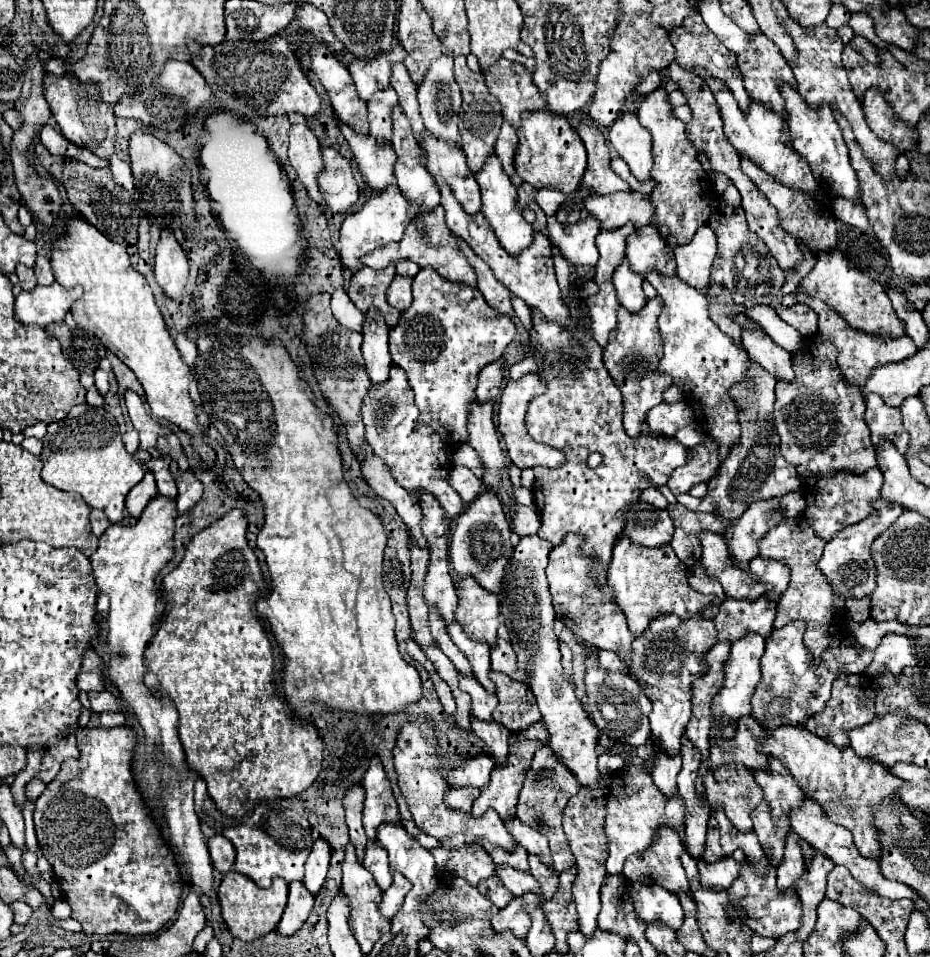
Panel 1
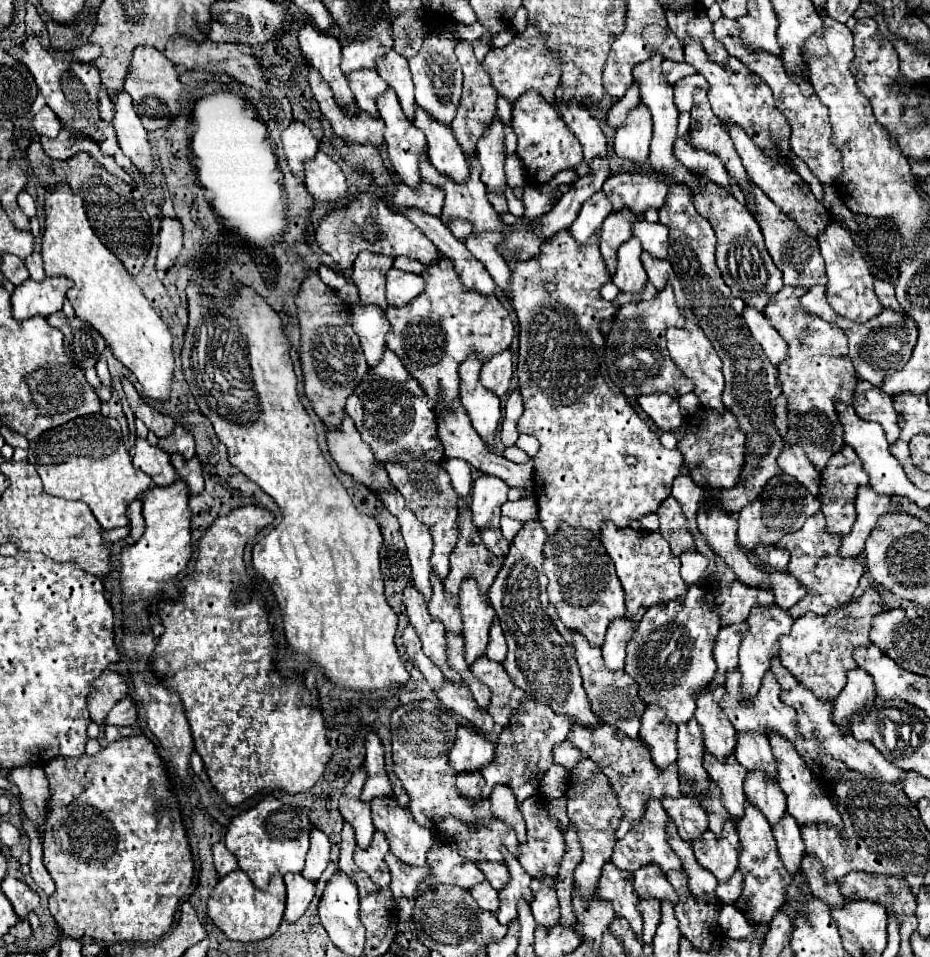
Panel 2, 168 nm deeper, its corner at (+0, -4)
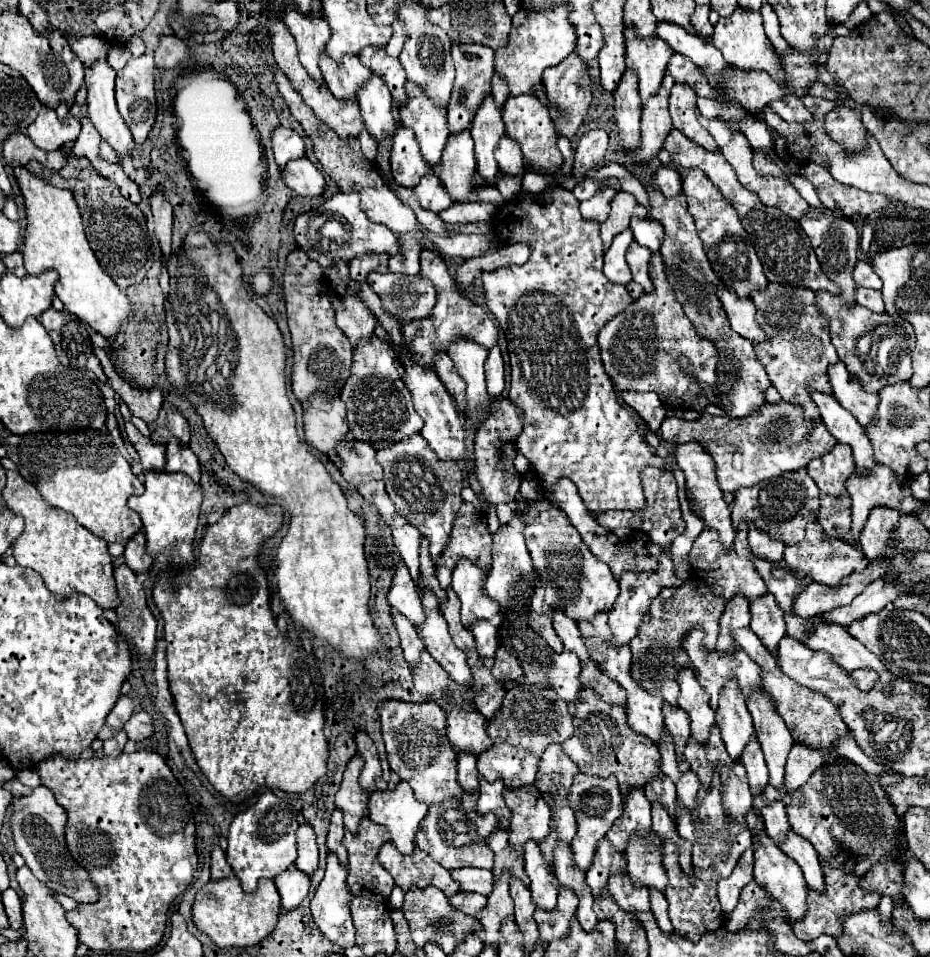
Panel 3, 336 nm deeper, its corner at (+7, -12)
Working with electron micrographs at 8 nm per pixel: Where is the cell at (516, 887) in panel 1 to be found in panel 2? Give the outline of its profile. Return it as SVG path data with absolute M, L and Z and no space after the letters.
M483 861L483 863L479 863L477 867L483 871L485 879L491 883L491 887L497 889L497 891L499 891L499 889L509 881L509 873L507 873L507 867L505 867L503 863Z

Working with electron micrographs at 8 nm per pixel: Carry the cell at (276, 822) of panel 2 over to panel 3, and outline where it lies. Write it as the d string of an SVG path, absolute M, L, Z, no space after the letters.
M272 791L262 793L260 799L248 811L236 815L228 831L226 857L246 893L254 893L262 877L274 879L296 861L296 829L298 827L300 827L298 811L288 801L274 795Z

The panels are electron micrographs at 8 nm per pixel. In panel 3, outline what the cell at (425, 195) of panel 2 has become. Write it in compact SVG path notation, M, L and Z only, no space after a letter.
M424 175L422 181L412 191L418 197L418 203L422 205L422 209L440 213L452 205L452 199L448 197L444 185L434 175Z

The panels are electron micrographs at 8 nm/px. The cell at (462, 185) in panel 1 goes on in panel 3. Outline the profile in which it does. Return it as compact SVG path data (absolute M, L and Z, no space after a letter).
M412 83L406 85L406 95L408 103L400 107L400 123L414 131L424 161L436 165L450 135L446 127L446 109L434 105L424 91Z

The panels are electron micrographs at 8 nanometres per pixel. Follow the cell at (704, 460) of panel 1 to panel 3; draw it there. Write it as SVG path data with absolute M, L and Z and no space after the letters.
M786 401L776 405L766 403L760 407L760 411L740 419L706 413L696 421L668 417L660 427L660 435L662 441L668 441L674 447L690 441L702 445L716 463L716 479L724 493L734 493L736 489L752 487L764 479L806 467L812 459L824 455L832 445L836 445L836 439L828 433L824 423L814 425L804 417L800 407L794 407Z

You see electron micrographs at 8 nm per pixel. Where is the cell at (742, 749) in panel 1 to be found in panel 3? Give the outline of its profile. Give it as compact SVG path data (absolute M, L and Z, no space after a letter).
M684 669L678 677L680 683L680 697L678 697L678 705L690 715L692 721L692 737L704 745L708 743L710 737L710 729L716 723L714 719L714 711L708 705L708 693L702 689L702 685L698 683L696 675L690 669Z

